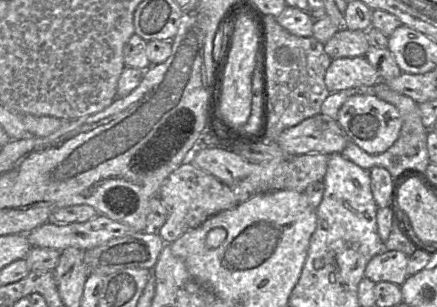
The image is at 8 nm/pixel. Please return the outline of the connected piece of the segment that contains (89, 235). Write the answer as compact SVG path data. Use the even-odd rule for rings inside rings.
M104 215L64 225L46 222L26 234L31 246L52 248L61 252L68 247L89 250L106 242L133 235L135 230Z

